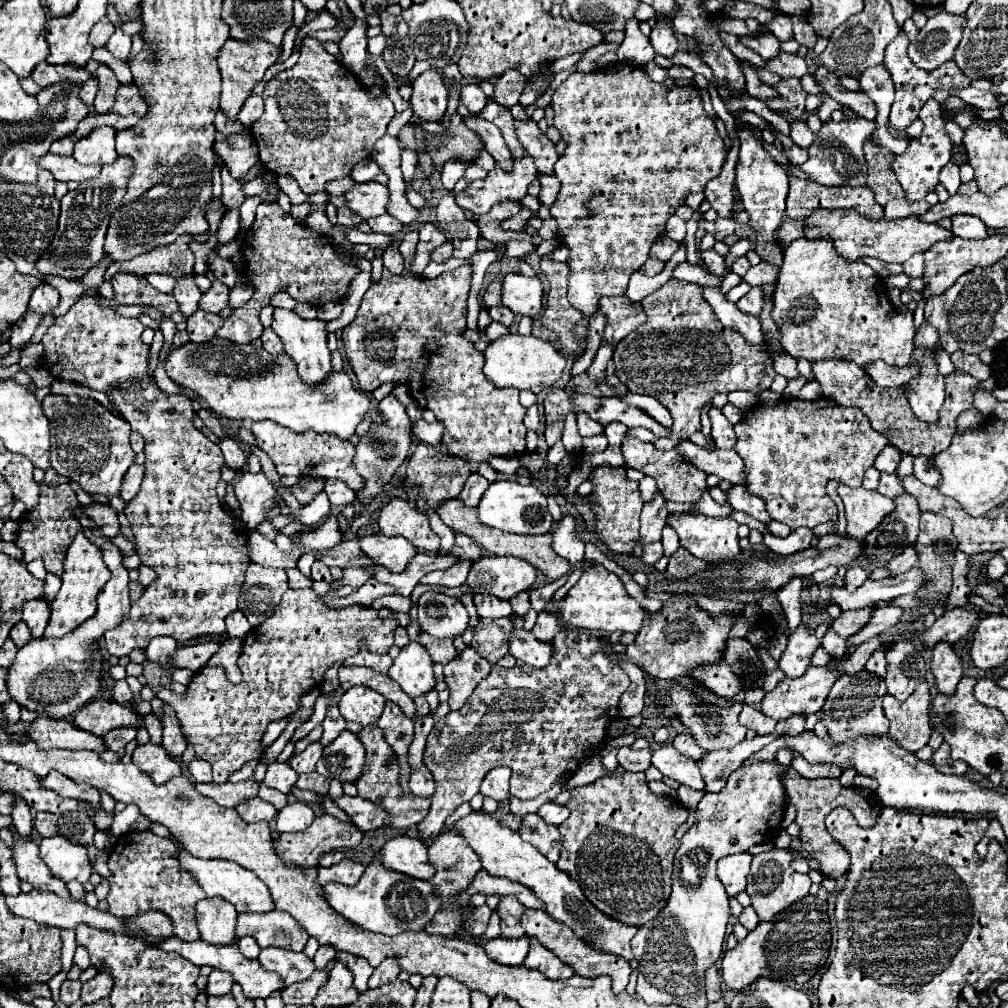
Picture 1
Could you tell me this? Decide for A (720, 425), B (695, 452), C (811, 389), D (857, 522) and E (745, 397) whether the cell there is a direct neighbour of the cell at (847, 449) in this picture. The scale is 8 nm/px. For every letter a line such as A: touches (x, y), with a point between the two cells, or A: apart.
A: touches (736, 436)
B: touches (743, 463)
C: touches (810, 399)
D: touches (851, 486)
E: touches (752, 406)

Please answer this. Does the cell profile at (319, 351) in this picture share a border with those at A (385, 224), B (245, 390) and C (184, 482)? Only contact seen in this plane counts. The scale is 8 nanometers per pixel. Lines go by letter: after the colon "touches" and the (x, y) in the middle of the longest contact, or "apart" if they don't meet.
A: apart
B: touches (300, 375)
C: apart

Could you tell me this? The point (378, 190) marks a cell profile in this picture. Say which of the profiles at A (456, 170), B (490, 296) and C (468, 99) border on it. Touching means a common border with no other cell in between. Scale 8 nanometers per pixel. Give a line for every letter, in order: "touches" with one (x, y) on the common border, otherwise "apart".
A: apart
B: apart
C: apart

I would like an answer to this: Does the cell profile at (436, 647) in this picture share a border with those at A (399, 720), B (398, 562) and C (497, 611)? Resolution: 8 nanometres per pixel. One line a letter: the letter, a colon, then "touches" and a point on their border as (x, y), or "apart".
A: apart
B: apart
C: apart

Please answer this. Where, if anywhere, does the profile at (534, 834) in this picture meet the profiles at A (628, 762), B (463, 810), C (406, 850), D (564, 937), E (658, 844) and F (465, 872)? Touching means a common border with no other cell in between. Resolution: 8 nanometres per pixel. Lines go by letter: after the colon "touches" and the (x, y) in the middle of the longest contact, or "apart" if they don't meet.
A: apart
B: apart
C: apart
D: apart
E: touches (562, 844)
F: apart

